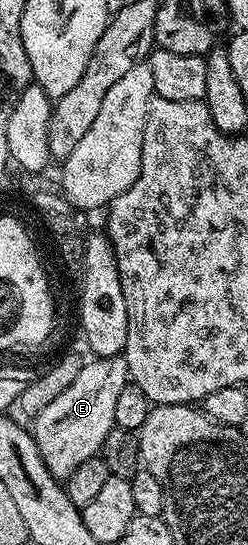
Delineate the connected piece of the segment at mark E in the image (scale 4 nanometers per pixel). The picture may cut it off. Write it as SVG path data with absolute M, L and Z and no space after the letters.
M95 358L80 369L76 381L48 405L39 415L33 416L32 434L40 449L44 465L62 481L69 477L84 461L95 458L102 450L102 442L114 426L116 396L128 382L125 358Z

